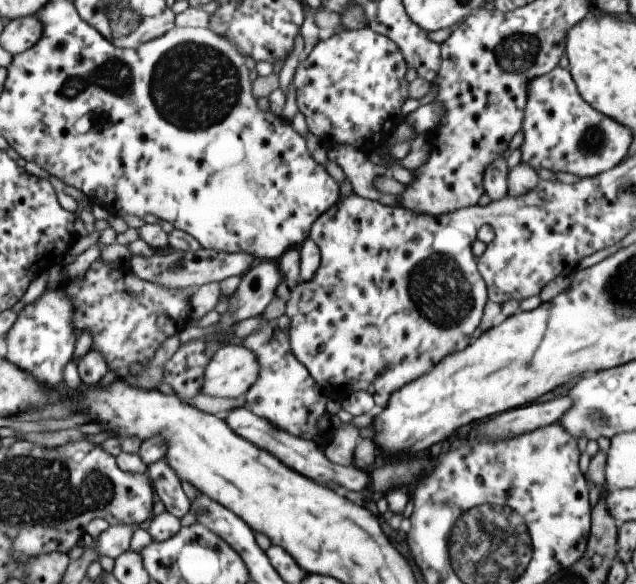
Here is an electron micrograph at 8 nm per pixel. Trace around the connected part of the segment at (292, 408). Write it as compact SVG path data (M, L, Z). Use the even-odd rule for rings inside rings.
M259 317L258 330L241 340L241 346L255 357L258 371L255 382L246 390L243 408L252 415L264 418L270 425L278 426L305 440L318 440L322 433L316 430L316 420L326 414L326 398L310 374L292 355L287 332L276 324Z

